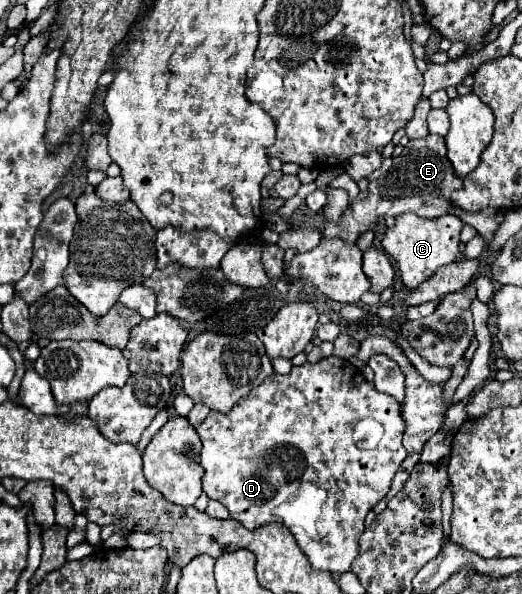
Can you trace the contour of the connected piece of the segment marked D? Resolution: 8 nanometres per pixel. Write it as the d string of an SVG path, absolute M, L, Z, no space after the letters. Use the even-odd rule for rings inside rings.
M337 356L323 358L315 364L305 362L303 366L293 366L285 376L273 374L265 378L227 414L211 412L197 428L203 444L203 492L209 498L219 500L229 510L231 518L239 520L249 530L269 522L287 526L315 570L343 574L357 558L367 512L385 498L393 476L407 454L401 444L403 430L405 422L401 418L401 406L389 394L375 390L375 386L363 378L359 368ZM353 438L381 440L373 448L359 448ZM305 482L323 488L327 500L317 504L293 502L297 488Z

